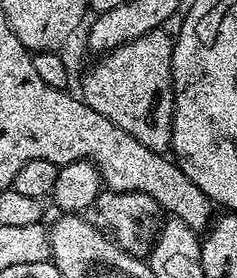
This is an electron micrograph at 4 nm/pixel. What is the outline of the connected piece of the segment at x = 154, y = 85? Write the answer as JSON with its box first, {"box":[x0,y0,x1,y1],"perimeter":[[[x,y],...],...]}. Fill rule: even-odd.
{"box":[79,29,173,153],"perimeter":[[[155,29],[103,54],[89,67],[79,90],[84,104],[98,111],[98,115],[106,115],[106,119],[134,135],[138,143],[150,147],[155,153],[164,153],[172,143],[173,40],[163,29]]]}

